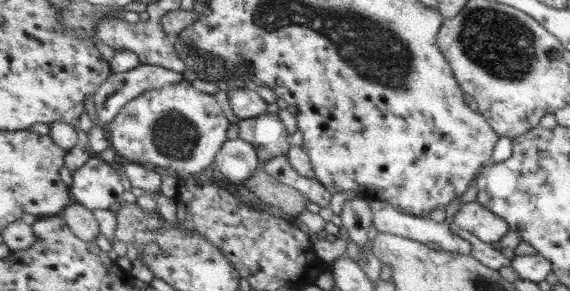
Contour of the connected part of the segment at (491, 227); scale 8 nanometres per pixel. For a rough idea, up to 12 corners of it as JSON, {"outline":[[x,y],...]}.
{"outline":[[475,201],[462,203],[453,224],[487,244],[509,231],[503,219]]}

